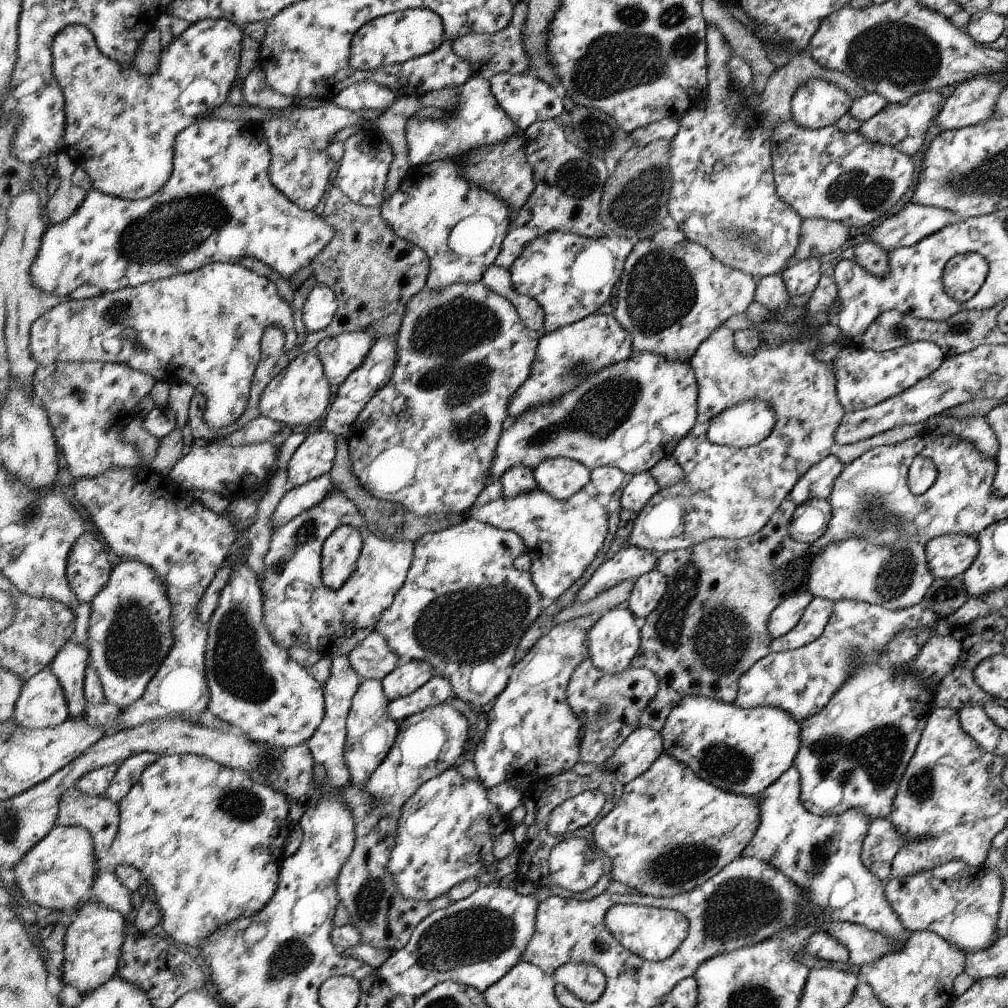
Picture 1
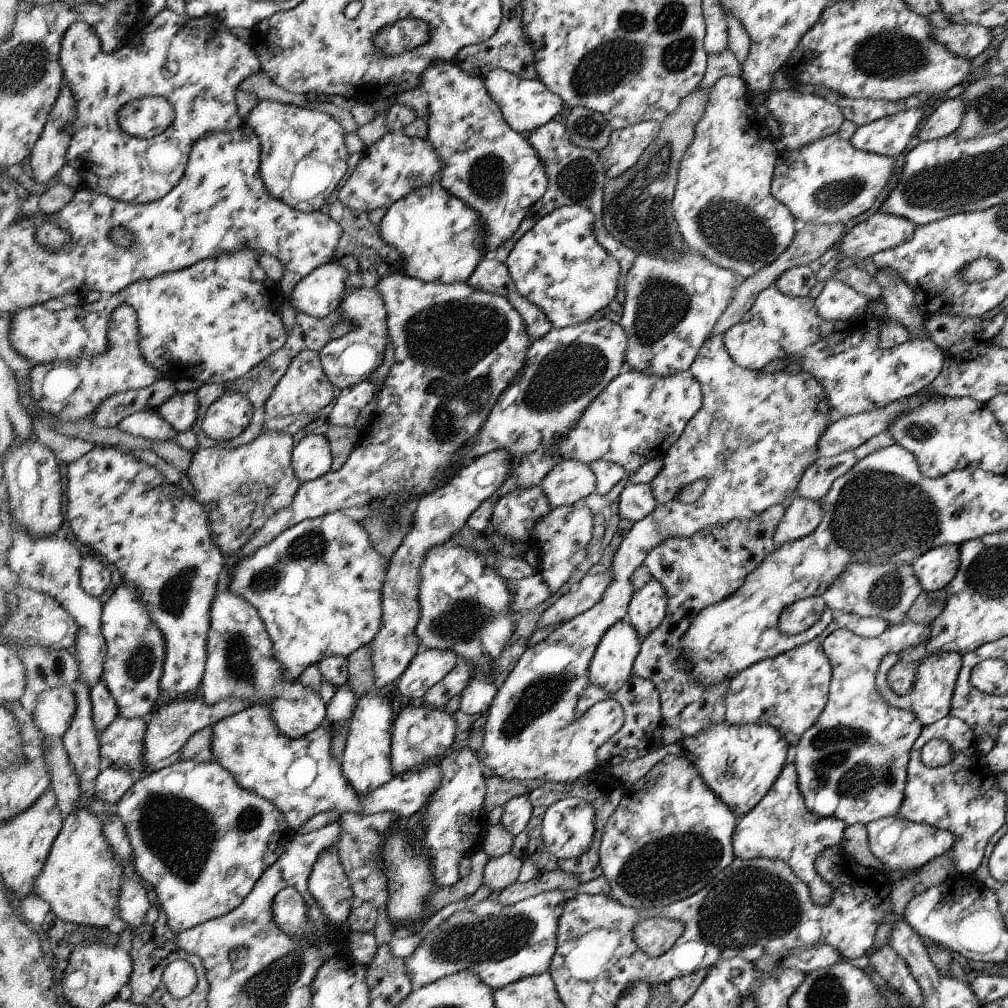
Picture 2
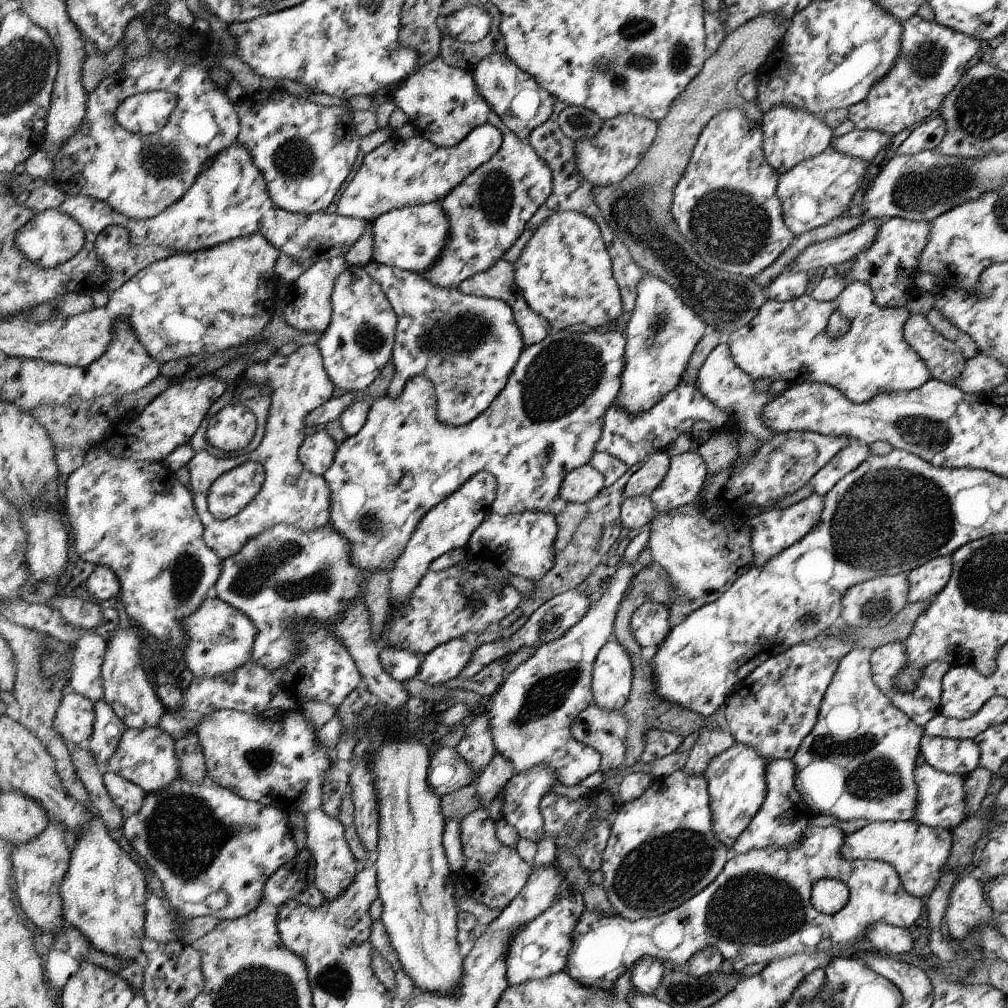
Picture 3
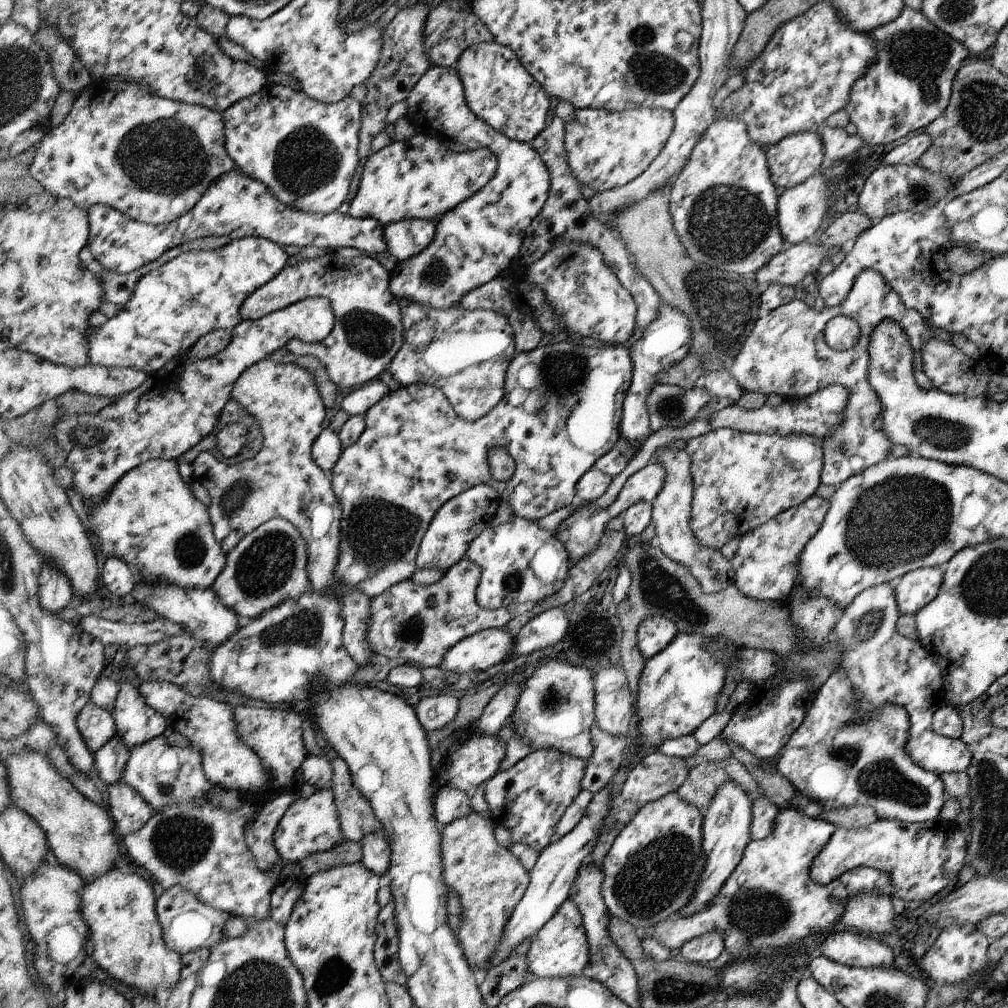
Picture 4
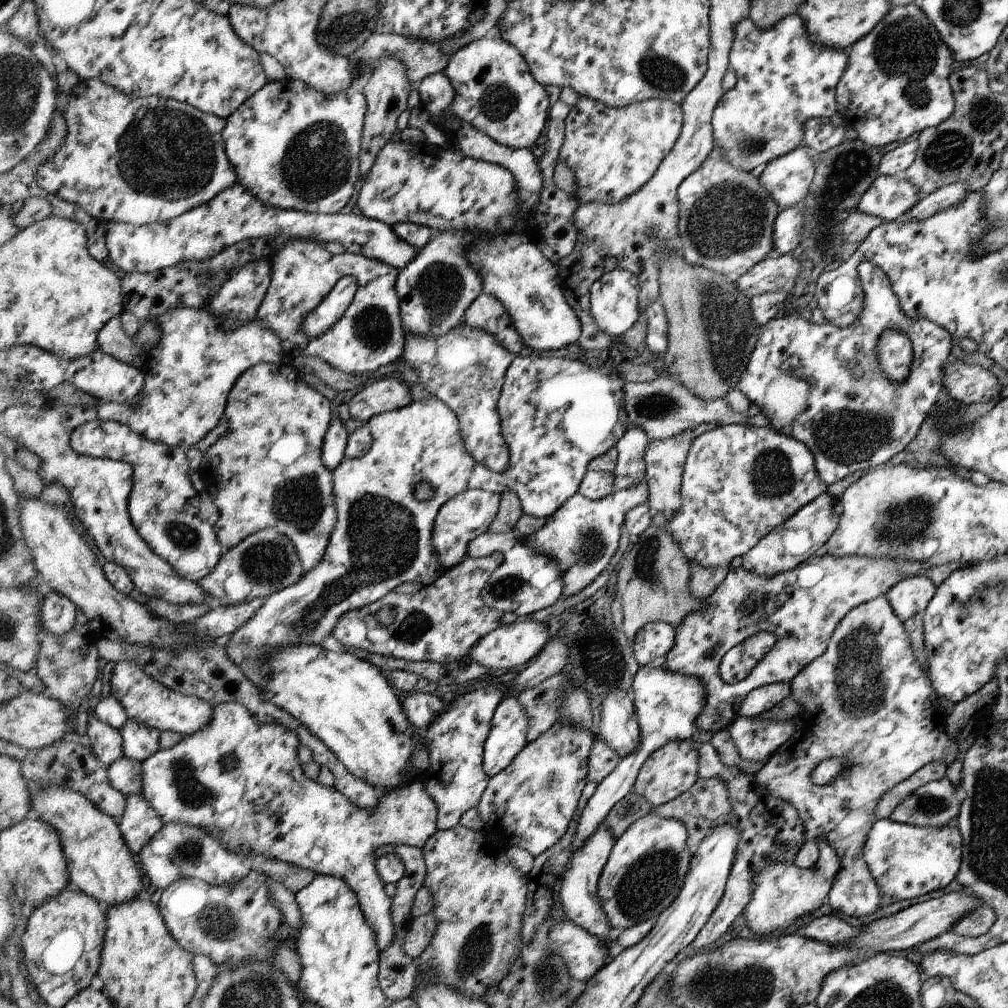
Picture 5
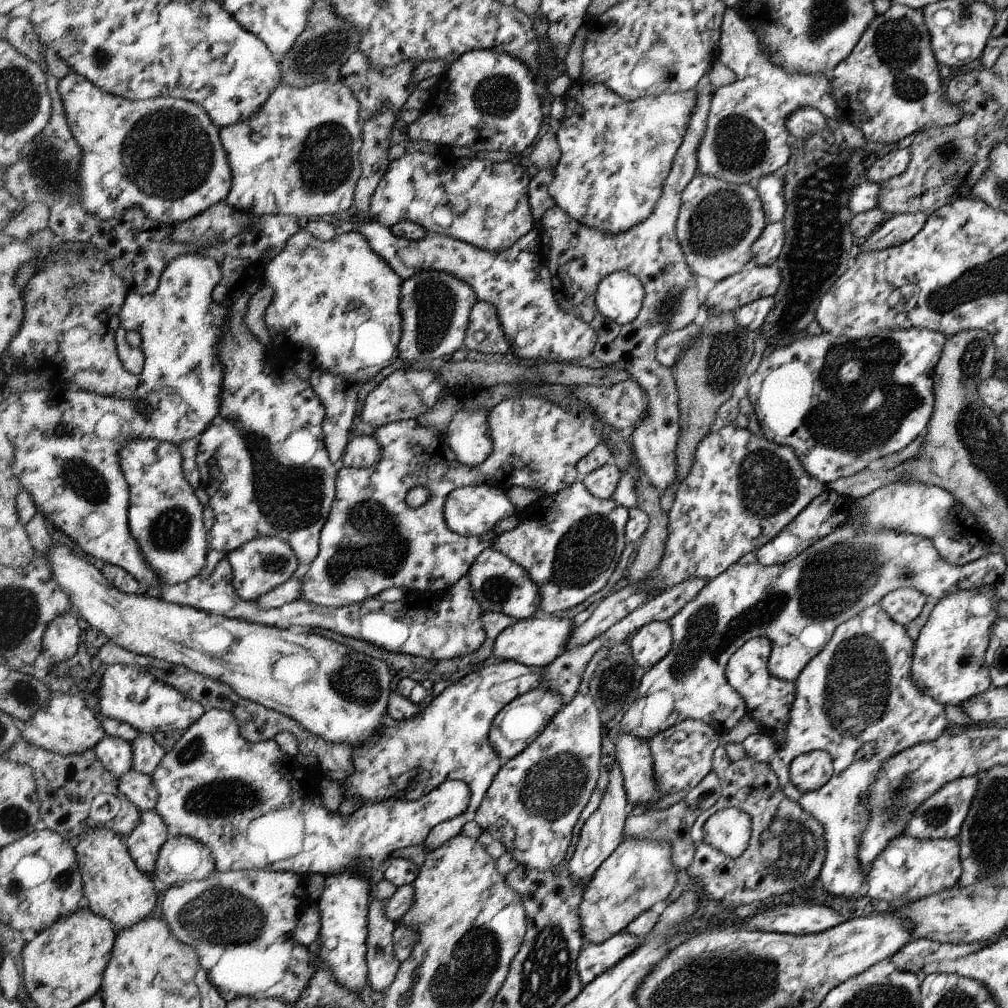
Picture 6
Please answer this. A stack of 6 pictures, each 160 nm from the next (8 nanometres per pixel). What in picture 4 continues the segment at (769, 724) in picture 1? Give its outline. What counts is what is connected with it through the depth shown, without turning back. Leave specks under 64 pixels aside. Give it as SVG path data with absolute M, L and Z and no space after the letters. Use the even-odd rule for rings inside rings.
M728 781L722 785L712 799L704 814L704 828L702 829L704 835L702 846L706 855L705 868L698 879L696 889L693 890L693 897L690 897L679 910L680 917L692 917L710 909L717 895L720 895L723 887L726 886L734 869L741 864L745 849L752 840L753 803L747 792L734 784L734 781Z

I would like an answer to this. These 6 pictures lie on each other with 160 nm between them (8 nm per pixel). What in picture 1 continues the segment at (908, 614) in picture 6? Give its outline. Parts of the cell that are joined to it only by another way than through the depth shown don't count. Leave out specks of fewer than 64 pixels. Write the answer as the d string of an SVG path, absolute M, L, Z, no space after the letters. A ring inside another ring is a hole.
M944 535L925 544L929 571L936 579L962 576L980 552L977 536Z

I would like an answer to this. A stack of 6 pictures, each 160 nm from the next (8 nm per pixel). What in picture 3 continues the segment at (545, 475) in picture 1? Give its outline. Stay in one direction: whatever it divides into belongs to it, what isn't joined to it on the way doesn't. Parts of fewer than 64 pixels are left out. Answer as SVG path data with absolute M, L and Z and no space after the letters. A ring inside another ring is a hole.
M588 464L574 469L566 476L559 498L566 503L589 503L604 488L605 475Z

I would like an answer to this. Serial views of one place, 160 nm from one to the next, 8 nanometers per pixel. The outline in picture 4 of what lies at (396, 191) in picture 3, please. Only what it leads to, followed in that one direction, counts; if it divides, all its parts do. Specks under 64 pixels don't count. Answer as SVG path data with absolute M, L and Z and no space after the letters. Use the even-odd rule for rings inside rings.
M418 133L408 141L393 141L368 158L348 212L356 218L373 218L383 228L404 219L438 220L484 189L497 170L497 155L490 149L457 153Z

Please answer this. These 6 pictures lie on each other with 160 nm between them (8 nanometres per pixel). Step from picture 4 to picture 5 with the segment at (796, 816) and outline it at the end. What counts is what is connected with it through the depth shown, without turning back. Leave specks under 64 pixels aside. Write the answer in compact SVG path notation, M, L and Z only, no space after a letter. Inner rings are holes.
M817 839L819 844L819 857L816 863L805 869L792 863L778 863L775 859L767 857L765 868L755 877L755 892L753 898L746 906L746 923L750 930L758 936L767 937L776 930L784 930L792 926L799 916L812 914L828 901L830 889L833 886L837 872L841 871L841 863L835 851L826 839Z

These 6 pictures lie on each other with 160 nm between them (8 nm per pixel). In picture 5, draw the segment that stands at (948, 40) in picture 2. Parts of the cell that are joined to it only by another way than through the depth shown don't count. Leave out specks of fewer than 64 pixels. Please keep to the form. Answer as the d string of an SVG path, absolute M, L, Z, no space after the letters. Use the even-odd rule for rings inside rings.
M919 2L891 8L865 37L848 48L847 54L848 68L837 84L837 112L846 127L856 130L857 137L869 147L902 142L908 136L938 126L953 116L956 100L948 84L948 76L952 72L953 52L946 46Z

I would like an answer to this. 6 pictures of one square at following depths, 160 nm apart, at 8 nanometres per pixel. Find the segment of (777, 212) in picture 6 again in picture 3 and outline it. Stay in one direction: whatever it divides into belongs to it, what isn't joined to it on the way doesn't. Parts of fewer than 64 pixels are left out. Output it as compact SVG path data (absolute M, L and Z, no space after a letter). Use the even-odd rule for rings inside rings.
M781 104L764 114L760 123L764 127L765 159L780 175L792 171L802 161L824 153L833 142L833 130L824 123L823 118L798 109L790 109L787 105Z

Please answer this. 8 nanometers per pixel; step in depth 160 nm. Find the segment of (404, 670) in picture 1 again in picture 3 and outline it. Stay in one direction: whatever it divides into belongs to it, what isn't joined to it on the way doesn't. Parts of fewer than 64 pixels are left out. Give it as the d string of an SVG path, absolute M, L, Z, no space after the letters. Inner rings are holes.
M461 637L445 642L444 645L437 646L432 652L424 655L416 678L431 685L444 685L463 672L463 668L473 658L475 650Z

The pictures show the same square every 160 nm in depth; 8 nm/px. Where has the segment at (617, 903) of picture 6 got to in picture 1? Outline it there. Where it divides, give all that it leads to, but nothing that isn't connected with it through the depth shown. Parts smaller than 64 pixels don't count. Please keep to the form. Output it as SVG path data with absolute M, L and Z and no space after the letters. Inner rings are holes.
M663 752L645 773L637 776L633 781L624 785L623 796L620 797L615 804L615 807L604 816L594 828L594 844L597 846L597 851L611 859L611 878L618 880L622 884L629 886L629 893L634 892L640 895L650 895L661 899L662 897L676 897L682 893L688 893L697 886L704 885L709 878L716 877L726 865L729 865L735 858L745 855L746 845L752 840L754 833L757 832L757 826L760 822L760 803L757 802L757 797L745 797L731 792L726 792L713 783L700 778L690 766L686 763L674 758L674 755Z

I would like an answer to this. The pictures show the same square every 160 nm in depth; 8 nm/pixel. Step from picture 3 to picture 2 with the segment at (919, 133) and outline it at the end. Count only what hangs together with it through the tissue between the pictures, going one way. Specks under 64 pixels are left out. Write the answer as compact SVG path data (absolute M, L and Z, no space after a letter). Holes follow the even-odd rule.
M960 94L956 98L946 100L946 102L938 106L928 116L928 120L924 122L918 138L922 142L927 142L944 138L944 136L956 132L961 126L962 118L966 116L966 104L964 102L966 100Z

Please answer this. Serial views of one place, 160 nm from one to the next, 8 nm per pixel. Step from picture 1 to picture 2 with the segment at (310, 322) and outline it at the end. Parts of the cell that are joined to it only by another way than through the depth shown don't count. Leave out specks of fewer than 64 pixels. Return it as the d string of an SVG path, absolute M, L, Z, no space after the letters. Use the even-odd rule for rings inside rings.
M334 261L320 266L313 273L308 274L306 278L302 278L297 286L294 286L290 295L292 308L297 314L304 312L304 314L314 316L314 318L325 318L341 307L340 302L342 302L346 278L348 278L346 268L342 268L340 264L336 264Z

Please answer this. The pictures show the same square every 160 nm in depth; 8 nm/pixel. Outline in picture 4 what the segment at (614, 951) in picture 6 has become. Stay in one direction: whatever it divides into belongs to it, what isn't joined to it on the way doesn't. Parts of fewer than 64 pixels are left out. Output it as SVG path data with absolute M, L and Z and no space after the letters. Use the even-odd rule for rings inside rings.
M569 898L557 913L532 938L527 959L534 977L567 977L582 975L582 970L591 962L589 939L577 904Z

